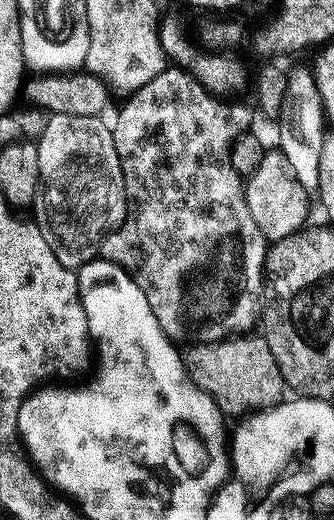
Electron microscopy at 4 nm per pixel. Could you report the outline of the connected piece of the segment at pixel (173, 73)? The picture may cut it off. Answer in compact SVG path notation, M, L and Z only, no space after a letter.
M164 68L160 74L153 76L153 80L149 80L149 84L134 91L130 98L131 100L120 110L111 126L113 144L117 148L117 156L121 160L121 172L125 180L127 216L118 228L103 237L103 242L99 246L102 261L117 264L134 280L137 288L145 292L145 300L149 300L149 308L153 308L153 316L157 316L157 324L167 333L168 338L180 340L179 338L196 334L195 338L200 343L207 343L226 339L228 336L242 335L250 331L247 329L254 322L256 325L261 314L261 299L265 294L265 259L269 246L257 228L253 216L249 216L244 179L231 167L226 157L218 158L215 154L226 155L231 143L250 127L252 107L242 106L239 102L223 102L227 100L211 94L190 72L182 68Z

